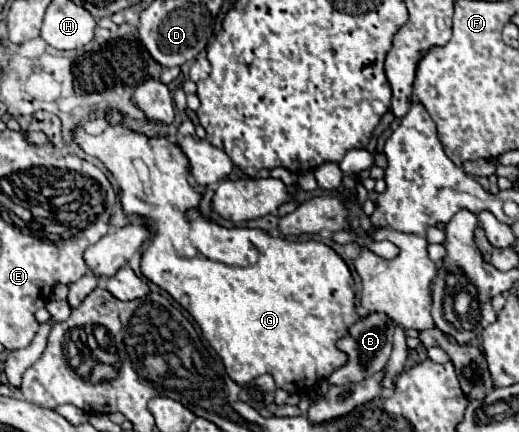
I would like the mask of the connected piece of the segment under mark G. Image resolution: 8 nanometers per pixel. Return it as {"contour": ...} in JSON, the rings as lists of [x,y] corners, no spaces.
{"contour":[[[108,110],[104,116],[106,120],[106,130],[98,136],[94,134],[88,134],[84,130],[84,124],[78,124],[74,130],[72,130],[72,136],[74,136],[74,142],[90,156],[96,156],[114,176],[114,180],[118,182],[120,186],[120,204],[122,204],[122,210],[126,214],[136,214],[136,216],[142,216],[142,218],[152,218],[152,224],[156,226],[156,234],[152,236],[150,244],[146,246],[144,254],[142,254],[142,262],[140,262],[140,270],[142,274],[154,282],[156,286],[160,286],[162,290],[166,290],[182,308],[186,308],[192,318],[198,322],[204,338],[210,342],[210,346],[216,350],[216,354],[222,358],[224,366],[226,366],[226,372],[228,376],[244,386],[248,384],[250,380],[254,380],[256,376],[262,376],[262,374],[270,374],[276,382],[278,388],[282,390],[288,390],[290,394],[302,394],[302,390],[312,390],[316,386],[318,380],[324,380],[332,374],[332,370],[340,368],[344,364],[344,358],[346,354],[340,354],[340,350],[336,350],[336,338],[342,338],[346,332],[348,332],[348,326],[352,326],[352,322],[358,320],[358,314],[356,314],[356,308],[354,308],[354,278],[348,270],[348,266],[344,264],[344,260],[326,244],[322,242],[314,242],[314,240],[308,240],[308,242],[290,242],[286,238],[272,238],[268,232],[264,230],[252,230],[252,228],[224,228],[208,218],[204,218],[198,210],[198,204],[202,200],[202,194],[192,188],[192,184],[188,182],[188,174],[190,174],[190,162],[186,158],[186,154],[182,152],[182,148],[176,144],[176,142],[170,142],[168,138],[148,138],[140,132],[134,132],[130,130],[126,124],[124,124],[124,116],[120,110]]]}

